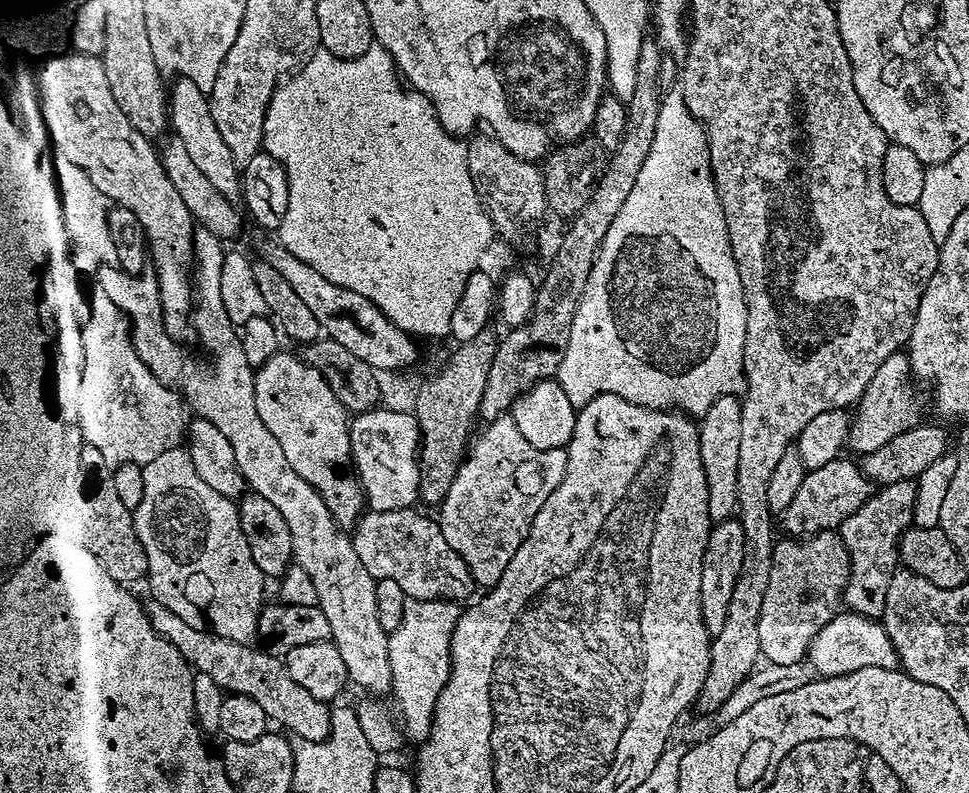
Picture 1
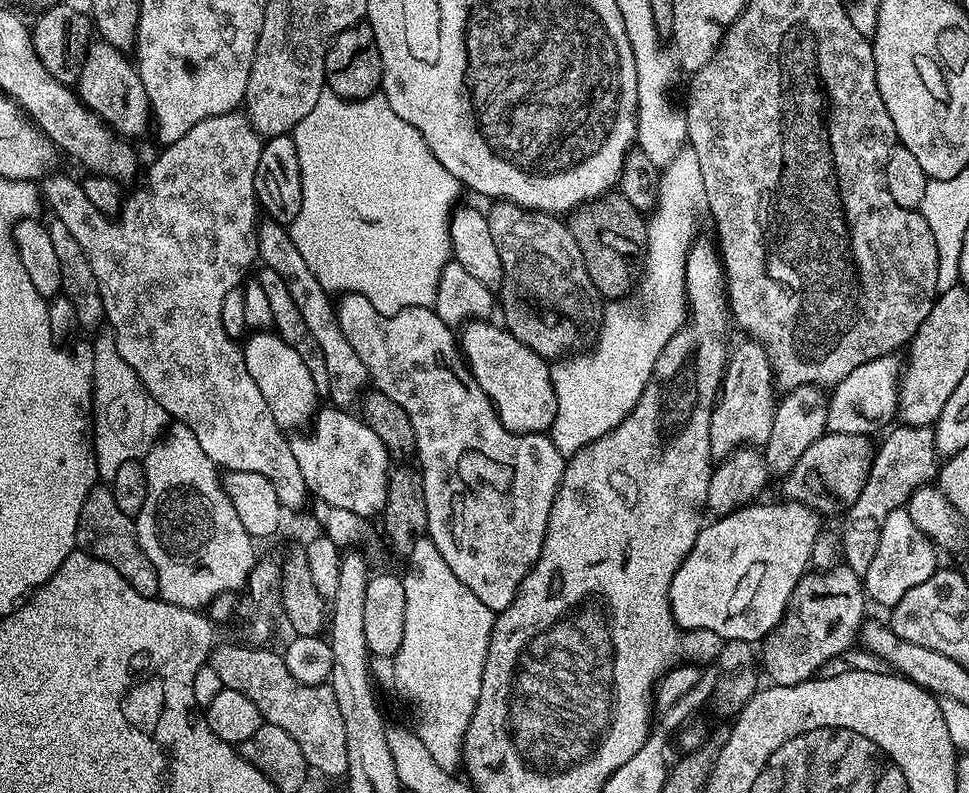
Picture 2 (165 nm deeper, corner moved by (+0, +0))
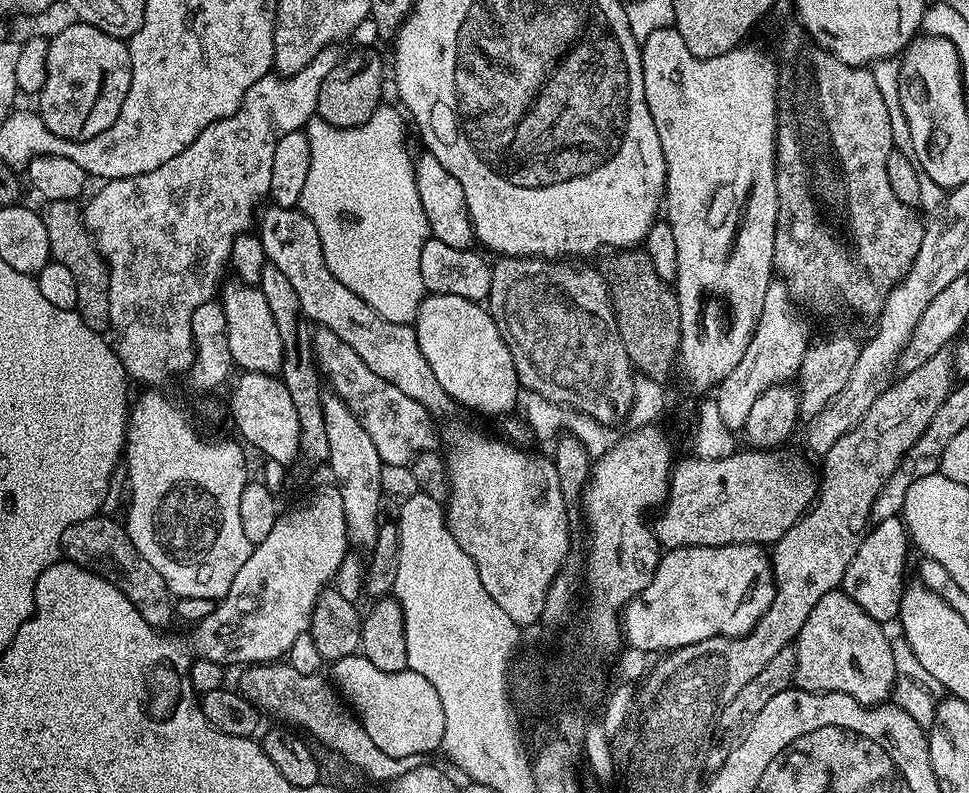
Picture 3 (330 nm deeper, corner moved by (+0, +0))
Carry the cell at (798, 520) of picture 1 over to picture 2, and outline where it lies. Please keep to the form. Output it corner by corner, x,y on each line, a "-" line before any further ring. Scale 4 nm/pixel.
753,502
729,516
705,523
690,554
678,566
671,582
671,612
682,630
710,630
722,640
763,641
780,624
798,582
809,571
814,542
822,535
821,517
804,504

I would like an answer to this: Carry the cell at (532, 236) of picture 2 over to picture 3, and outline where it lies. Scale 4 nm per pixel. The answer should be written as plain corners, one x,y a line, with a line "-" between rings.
539,256
499,257
492,264
486,307
510,350
521,389
537,392
551,404
582,412
599,424
611,426
631,413
637,377
626,354
626,346
622,346
622,338
618,334
616,315
603,271
596,269
595,272
580,264
583,263
545,260

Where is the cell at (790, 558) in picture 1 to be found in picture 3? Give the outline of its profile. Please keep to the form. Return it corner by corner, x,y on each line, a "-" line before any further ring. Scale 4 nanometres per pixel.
842,590
822,594
814,610
810,610
810,618
796,635
794,647
796,658
795,687
804,692
837,692
854,698
860,704
875,706
883,704
893,695
895,682
895,666
892,655
893,641
883,632
881,621
870,618
868,614
852,598

